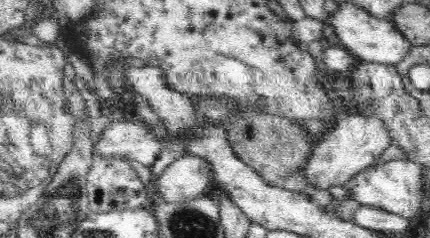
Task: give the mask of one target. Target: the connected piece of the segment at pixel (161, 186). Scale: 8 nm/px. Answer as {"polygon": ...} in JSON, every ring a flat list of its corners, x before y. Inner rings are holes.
{"polygon":[[193,154,177,158,157,178,157,187,167,202,188,202,200,198,213,186,208,160]]}

